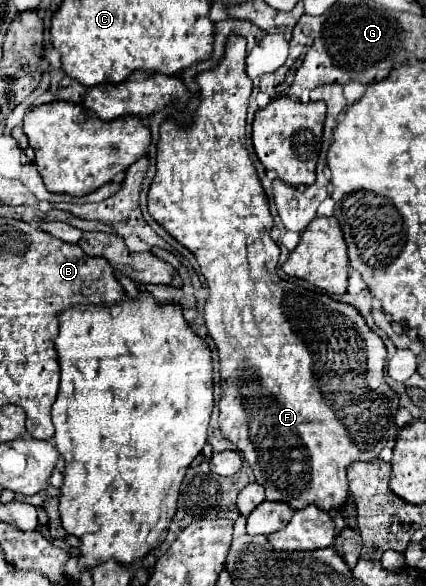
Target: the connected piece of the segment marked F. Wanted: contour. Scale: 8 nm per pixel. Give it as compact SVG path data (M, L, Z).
M235 37L227 41L227 51L223 57L223 63L215 67L213 71L205 71L197 77L197 83L201 87L201 103L195 113L195 121L189 129L179 127L173 121L167 121L161 125L161 139L159 139L159 153L157 153L157 175L149 189L149 213L151 217L173 237L177 239L185 249L189 249L207 279L209 285L209 297L207 297L207 335L217 345L219 355L219 373L221 373L221 401L219 401L219 429L221 435L231 441L237 451L241 451L243 459L253 469L255 481L265 487L265 497L269 501L281 501L287 503L291 509L305 509L307 505L315 505L317 509L331 511L341 509L347 503L349 497L349 485L345 477L345 469L355 461L375 461L381 453L381 449L387 445L389 437L395 433L395 413L399 409L399 397L397 393L385 383L383 377L383 365L387 349L381 341L381 337L371 331L365 323L365 319L359 315L359 311L351 305L333 301L325 293L307 291L303 287L297 287L293 283L287 283L279 279L277 275L277 261L279 261L279 247L269 237L269 231L273 227L273 217L269 213L269 201L261 187L261 181L257 177L257 171L253 167L253 161L249 159L247 145L245 145L245 117L247 117L247 105L251 97L251 79L245 73L245 43L243 39Z

